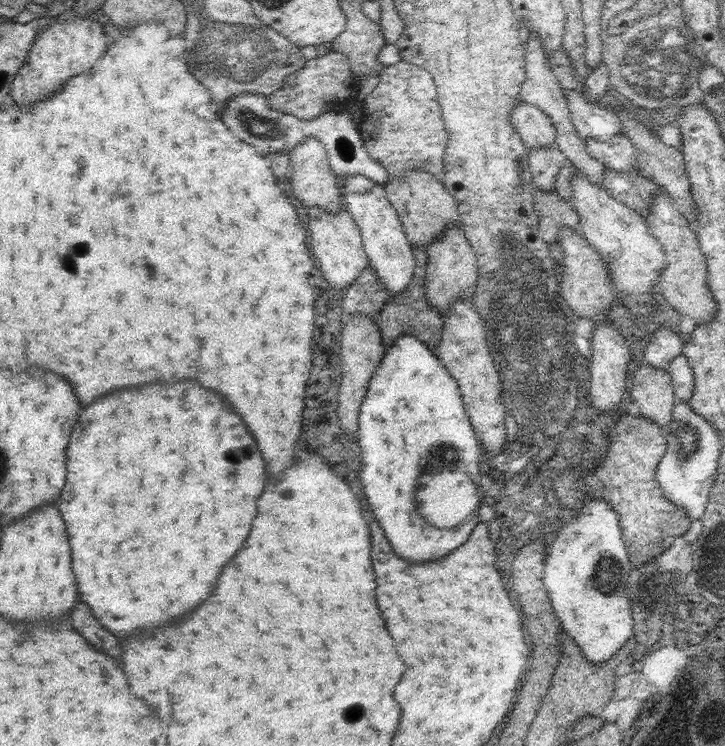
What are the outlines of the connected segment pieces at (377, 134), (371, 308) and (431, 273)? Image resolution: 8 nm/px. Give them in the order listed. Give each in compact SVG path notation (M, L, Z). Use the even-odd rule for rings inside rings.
M399 61L382 69L378 77L379 83L376 88L362 100L363 113L358 120L359 131L368 154L386 169L389 179L404 178L414 168L431 172L435 177L442 179L448 135L433 76L425 68Z
M368 264L356 282L346 288L341 295L342 312L348 315L362 313L362 315L374 318L382 311L386 300L390 298L391 295L382 281L378 279L376 270Z
M453 224L449 230L426 245L428 264L426 267L425 297L434 311L446 313L459 298L472 300L477 289L478 267L474 250L466 238L462 227Z

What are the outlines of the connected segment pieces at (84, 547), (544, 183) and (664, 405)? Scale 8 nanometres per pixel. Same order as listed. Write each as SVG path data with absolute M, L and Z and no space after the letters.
M172 382L158 388L130 388L112 394L100 396L92 406L82 410L80 420L74 426L68 446L68 480L62 490L58 508L66 522L66 534L72 548L72 568L80 588L80 596L92 608L92 614L104 628L108 628L118 638L126 638L134 634L142 626L162 626L172 620L180 620L190 610L196 608L202 600L206 600L216 586L222 566L240 550L240 544L246 540L252 520L256 516L256 500L262 494L266 484L266 462L252 438L246 430L240 416L230 410L222 396L212 390L204 390L196 382Z
M553 143L551 146L529 149L533 184L542 190L558 189L561 168L568 164L565 154Z
M641 361L631 368L630 377L633 380L630 398L640 408L640 414L666 429L673 421L676 401L670 373Z

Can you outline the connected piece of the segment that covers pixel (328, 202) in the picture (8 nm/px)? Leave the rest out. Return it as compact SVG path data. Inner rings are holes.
M309 136L302 144L289 152L291 164L291 188L304 206L317 206L330 214L336 214L344 206L342 185L334 176L326 149L315 136Z

